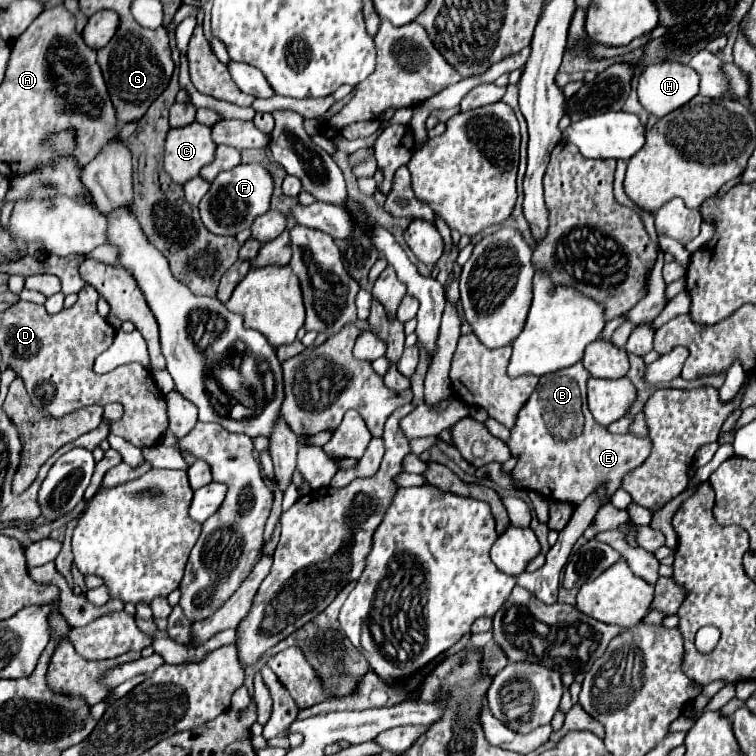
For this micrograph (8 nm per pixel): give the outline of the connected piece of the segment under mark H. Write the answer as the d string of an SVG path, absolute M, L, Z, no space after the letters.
M653 63L639 75L637 95L645 111L663 117L699 93L699 73L681 63Z

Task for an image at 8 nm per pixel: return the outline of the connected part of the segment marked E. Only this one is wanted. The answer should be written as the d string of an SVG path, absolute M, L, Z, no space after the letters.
M537 391L523 405L517 415L517 421L511 429L509 439L505 441L511 455L517 459L515 469L511 471L513 487L523 491L535 491L551 501L569 503L571 507L581 505L591 493L605 485L605 503L611 501L613 493L621 487L623 477L643 465L643 461L651 453L651 439L637 435L613 434L607 427L599 425L593 418L587 405L587 395L582 411L585 417L585 429L579 437L569 441L555 441L541 417Z

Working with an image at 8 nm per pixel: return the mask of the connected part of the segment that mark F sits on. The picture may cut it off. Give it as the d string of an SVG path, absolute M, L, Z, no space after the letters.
M241 163L239 167L233 167L229 171L219 173L217 179L211 183L211 189L209 189L209 183L199 175L195 179L189 179L183 185L183 189L185 189L185 199L191 205L199 205L201 221L211 233L215 233L215 235L237 235L239 231L249 229L251 223L269 209L271 195L273 195L273 179L263 165Z

